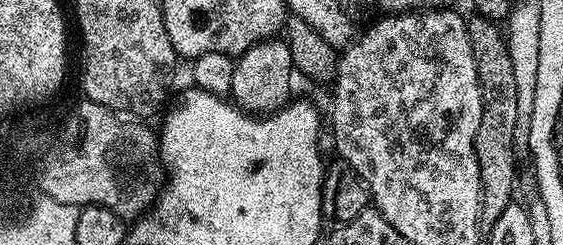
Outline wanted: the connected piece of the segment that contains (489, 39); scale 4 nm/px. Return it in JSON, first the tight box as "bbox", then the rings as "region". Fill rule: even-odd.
{"bbox":[467,17,522,229],"region":[[[472,17],[467,20],[470,33],[470,45],[474,49],[474,65],[478,69],[480,88],[482,89],[482,125],[476,134],[476,156],[480,170],[480,225],[490,229],[498,217],[502,217],[502,209],[514,202],[512,195],[516,191],[516,130],[521,130],[522,117],[518,113],[518,89],[514,82],[514,68],[510,62],[510,49],[501,24],[494,19]]]}

